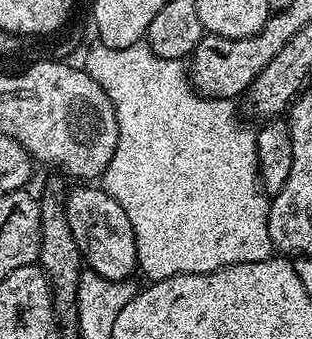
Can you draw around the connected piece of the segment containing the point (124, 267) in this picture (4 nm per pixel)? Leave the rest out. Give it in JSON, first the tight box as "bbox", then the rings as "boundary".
{"bbox":[66,185,137,279],"boundary":[[[99,185],[72,186],[66,205],[69,229],[73,229],[84,264],[106,279],[131,279],[137,271],[137,241],[133,225],[129,225],[129,217],[125,217],[125,209]]]}

